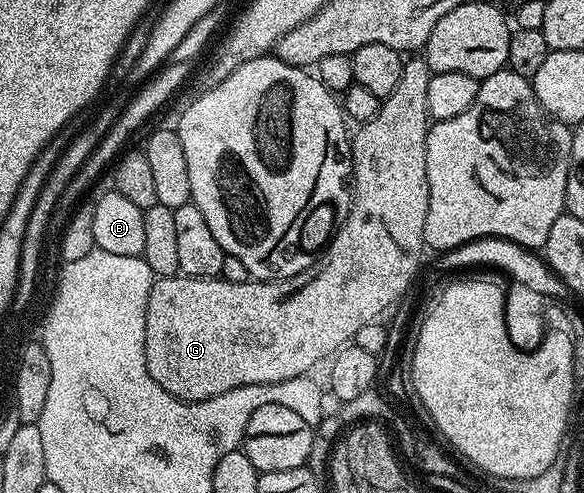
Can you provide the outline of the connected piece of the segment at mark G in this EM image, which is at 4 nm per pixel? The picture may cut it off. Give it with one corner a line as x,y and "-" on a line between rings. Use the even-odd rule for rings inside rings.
409,58
405,60
403,74
399,74
399,86
390,96
384,97
381,109
365,124
360,125
351,140
353,150
353,206
349,209
344,220
334,231
333,237
318,255
316,261
307,270
295,274
289,280
255,280
250,278
246,284
227,282
220,278
206,278
204,276
163,276
154,279
151,294
147,298
145,311
145,353
147,354
147,370
167,394
180,400
196,402
210,400
219,394
227,394
227,390
235,390
239,386
255,386
256,384
270,384
283,382
296,376
312,373
313,367
321,359
332,357
340,348
346,347
359,334
362,326
378,321
378,313
392,303
398,303
400,296
413,284
417,271
421,268
421,252
426,251
423,238
423,222
427,222
427,206
429,205
429,187
427,186
427,134
429,133
430,118
427,110
427,82
430,78
429,67
423,58

